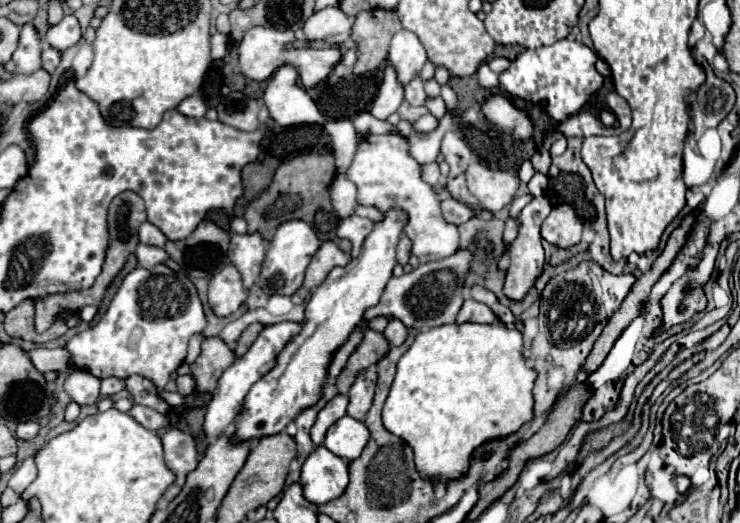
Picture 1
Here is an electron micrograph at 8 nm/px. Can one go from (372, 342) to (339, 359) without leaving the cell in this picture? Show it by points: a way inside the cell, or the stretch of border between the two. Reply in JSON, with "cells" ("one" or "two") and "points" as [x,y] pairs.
{"cells":"two","points":[[334,384],[340,372],[345,368],[352,352],[356,350],[358,344],[362,341],[365,327]]}

